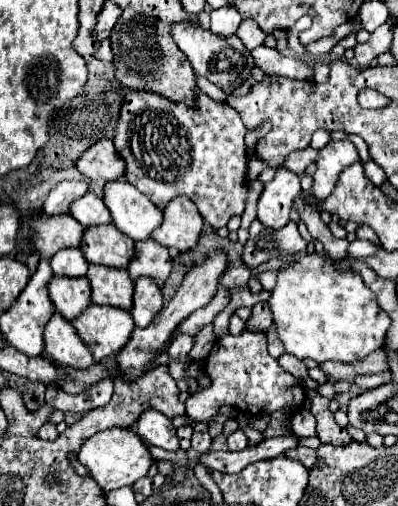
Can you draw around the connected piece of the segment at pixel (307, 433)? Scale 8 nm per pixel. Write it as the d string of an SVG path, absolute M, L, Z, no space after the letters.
M309 409L299 411L293 419L293 433L299 437L313 437L315 435L315 417L311 415Z

